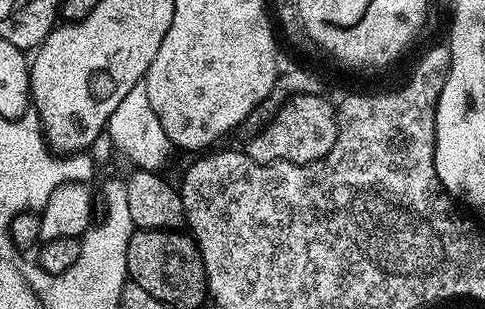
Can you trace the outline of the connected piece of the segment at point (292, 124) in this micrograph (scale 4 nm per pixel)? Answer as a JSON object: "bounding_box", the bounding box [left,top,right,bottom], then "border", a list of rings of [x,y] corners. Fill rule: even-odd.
{"bounding_box":[247,93,337,165],"border":[[[316,93],[299,94],[289,99],[285,105],[285,114],[277,113],[269,121],[269,126],[262,131],[257,137],[257,142],[247,149],[251,159],[255,159],[258,165],[270,165],[276,161],[290,161],[296,165],[303,163],[311,163],[315,159],[323,159],[323,155],[327,155],[327,151],[331,151],[332,145],[335,143],[335,135],[337,134],[337,114],[334,106],[328,105],[322,98],[323,96]]]}

